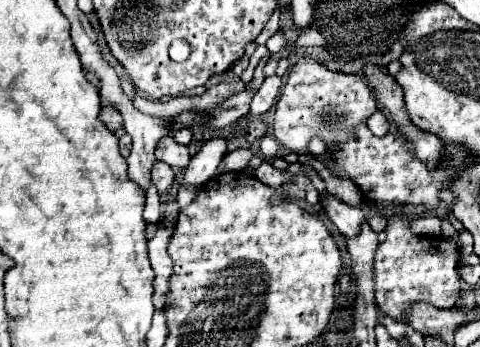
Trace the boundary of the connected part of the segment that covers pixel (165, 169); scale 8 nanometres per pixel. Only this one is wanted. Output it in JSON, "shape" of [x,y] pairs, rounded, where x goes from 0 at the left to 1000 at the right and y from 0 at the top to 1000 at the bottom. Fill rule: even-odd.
{"shape":[[[325,464],[321,481],[317,481],[317,527],[321,527],[321,539],[338,556],[358,533],[358,522],[363,522],[363,499],[358,499],[354,476],[346,476],[338,464]]]}

